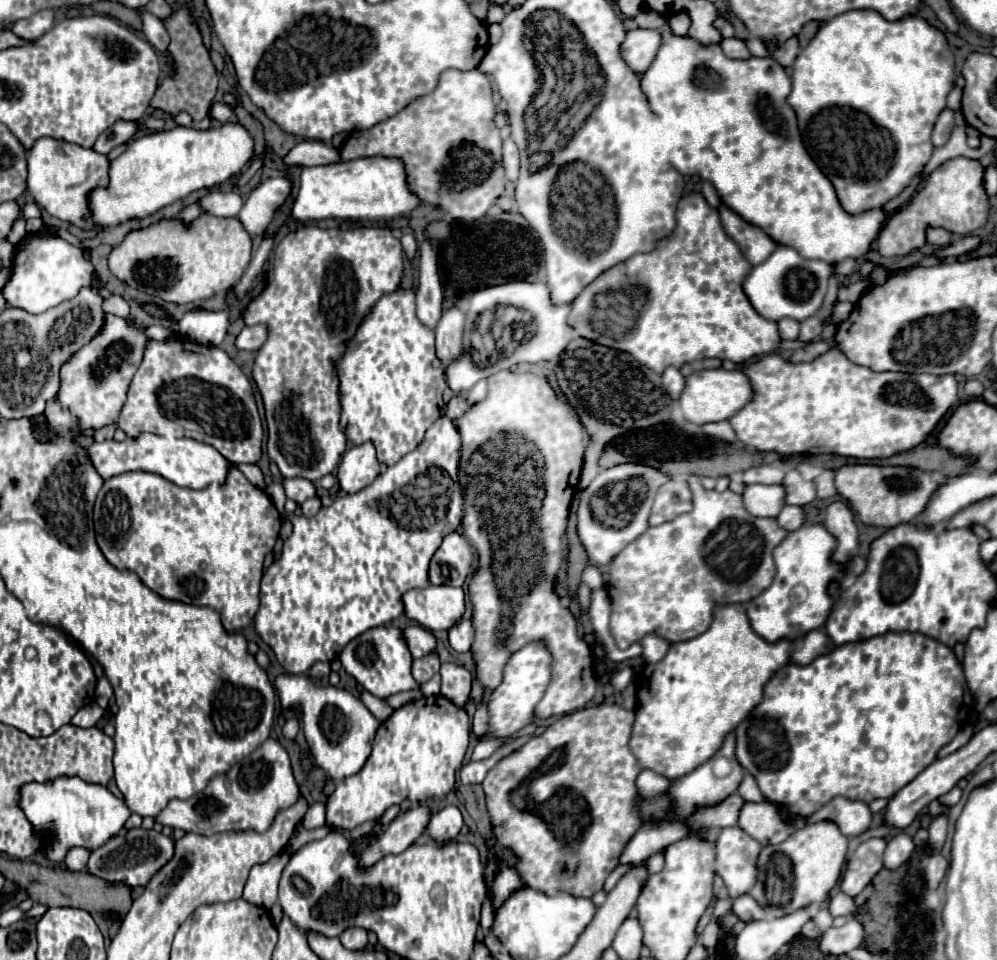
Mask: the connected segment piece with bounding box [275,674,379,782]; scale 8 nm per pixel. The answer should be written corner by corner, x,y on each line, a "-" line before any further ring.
279,674
275,690
283,708
297,708
301,712
303,734
319,768
333,780
343,780
357,774
371,754
371,738
379,728
379,720
363,706
351,692
335,686
323,686
309,674

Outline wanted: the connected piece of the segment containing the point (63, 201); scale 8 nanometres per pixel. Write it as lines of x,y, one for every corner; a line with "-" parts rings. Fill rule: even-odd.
39,138
27,150
27,190
51,216
71,222
83,230
91,230
87,222
87,192
91,192
95,186
107,186
107,162
109,158
93,148
67,144
65,140
55,138

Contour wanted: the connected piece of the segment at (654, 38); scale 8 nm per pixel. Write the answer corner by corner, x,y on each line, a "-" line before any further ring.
629,30
623,44
621,44
621,56
625,60
625,64
637,72
643,74
647,70
647,66
651,66
651,62
655,60
655,54
659,50
659,32
657,30

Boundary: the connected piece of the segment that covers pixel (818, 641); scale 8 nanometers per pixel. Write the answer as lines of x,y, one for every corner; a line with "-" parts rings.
813,630
807,636
799,638
793,642
793,652
791,652
791,662
805,666
807,660
815,660
817,656
829,654
833,650
833,642
827,638
823,630

